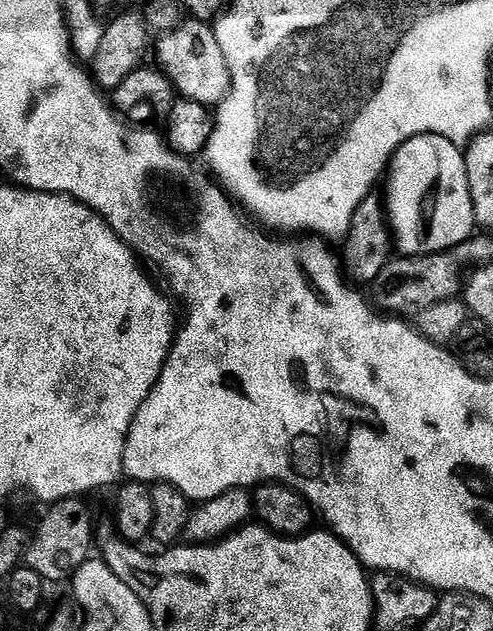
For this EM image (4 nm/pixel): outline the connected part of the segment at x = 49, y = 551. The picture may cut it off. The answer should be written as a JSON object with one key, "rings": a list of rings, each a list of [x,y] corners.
{"rings":[[[69,498],[54,502],[34,530],[29,549],[25,553],[24,566],[38,571],[48,584],[68,582],[77,569],[90,558],[95,539],[93,513],[82,498]]]}

